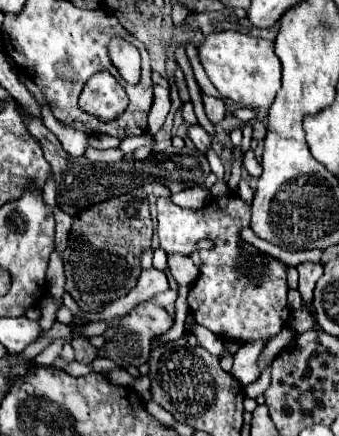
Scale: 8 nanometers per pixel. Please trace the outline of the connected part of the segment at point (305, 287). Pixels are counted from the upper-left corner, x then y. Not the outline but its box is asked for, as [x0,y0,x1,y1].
[297,263,323,305]

